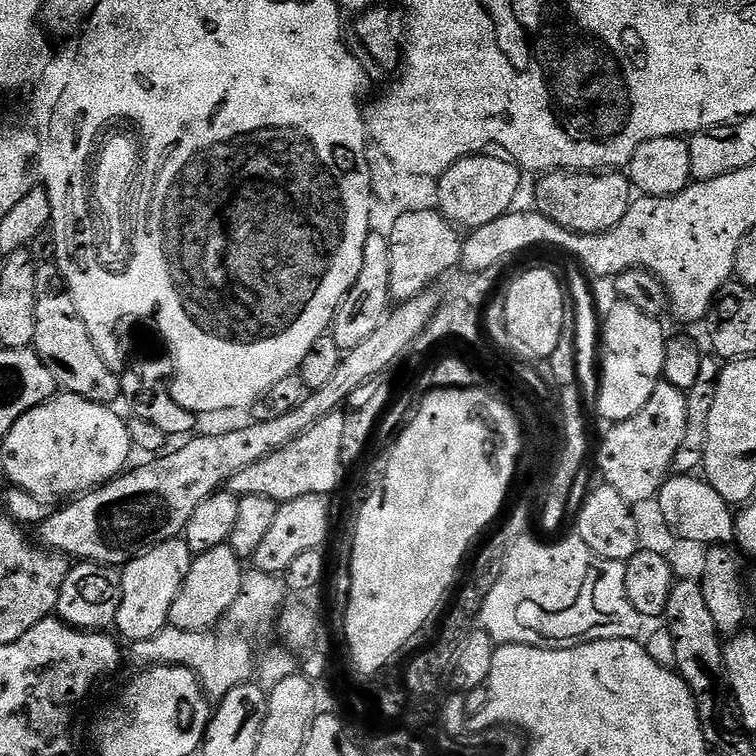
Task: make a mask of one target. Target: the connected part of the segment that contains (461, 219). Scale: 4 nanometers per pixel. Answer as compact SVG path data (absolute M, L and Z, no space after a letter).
M477 154L467 156L450 166L438 182L438 211L461 229L487 229L494 218L502 218L513 211L520 192L521 169L503 155Z

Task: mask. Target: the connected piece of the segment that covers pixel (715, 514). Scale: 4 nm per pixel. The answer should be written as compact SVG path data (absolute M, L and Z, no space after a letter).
M672 474L660 487L658 497L661 518L673 534L684 524L684 536L693 546L728 546L736 539L736 521L730 505L710 486L707 479L696 474Z

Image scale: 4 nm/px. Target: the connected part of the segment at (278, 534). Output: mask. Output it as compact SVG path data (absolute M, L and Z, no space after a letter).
M302 494L302 498L283 501L276 509L269 532L250 558L254 568L279 577L288 571L290 562L294 562L298 554L306 554L306 550L315 548L323 549L328 540L328 531L332 528L332 508L328 502L329 497L322 494Z

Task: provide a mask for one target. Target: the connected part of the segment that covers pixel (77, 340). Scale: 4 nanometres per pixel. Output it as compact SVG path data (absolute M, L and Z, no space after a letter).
M55 262L41 263L36 269L36 305L34 314L38 323L34 325L34 347L42 362L54 374L57 385L64 392L73 392L75 396L86 398L90 402L98 402L109 406L115 405L121 399L120 378L117 369L107 364L108 360L103 352L94 346L94 338L90 338L90 330L86 330L86 322L78 314L74 306L74 298L68 292L68 284L60 273L60 267Z

